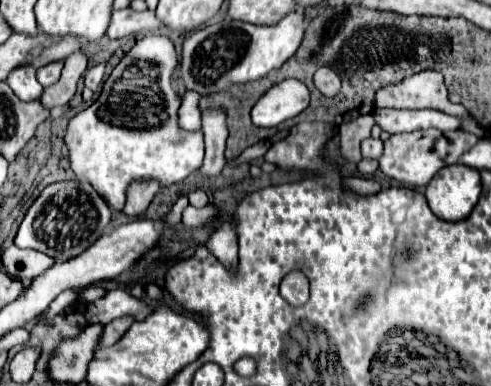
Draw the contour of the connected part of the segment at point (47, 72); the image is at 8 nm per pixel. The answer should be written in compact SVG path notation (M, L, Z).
M51 62L47 66L41 66L37 70L37 80L43 84L43 88L55 84L61 76L61 68L63 68L63 62Z

